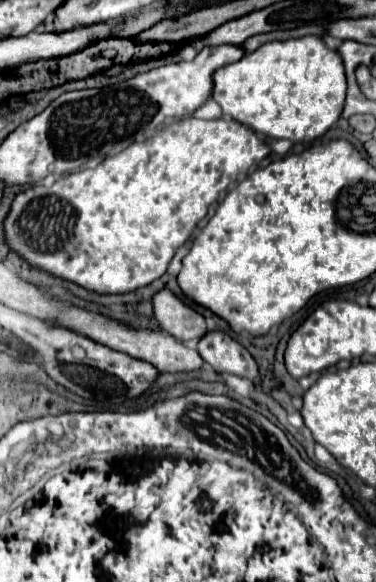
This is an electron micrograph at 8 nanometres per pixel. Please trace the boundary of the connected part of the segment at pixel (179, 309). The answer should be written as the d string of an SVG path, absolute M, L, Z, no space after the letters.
M164 288L154 294L154 318L176 340L202 338L206 332L204 316L200 316L194 308L186 306L170 288Z

